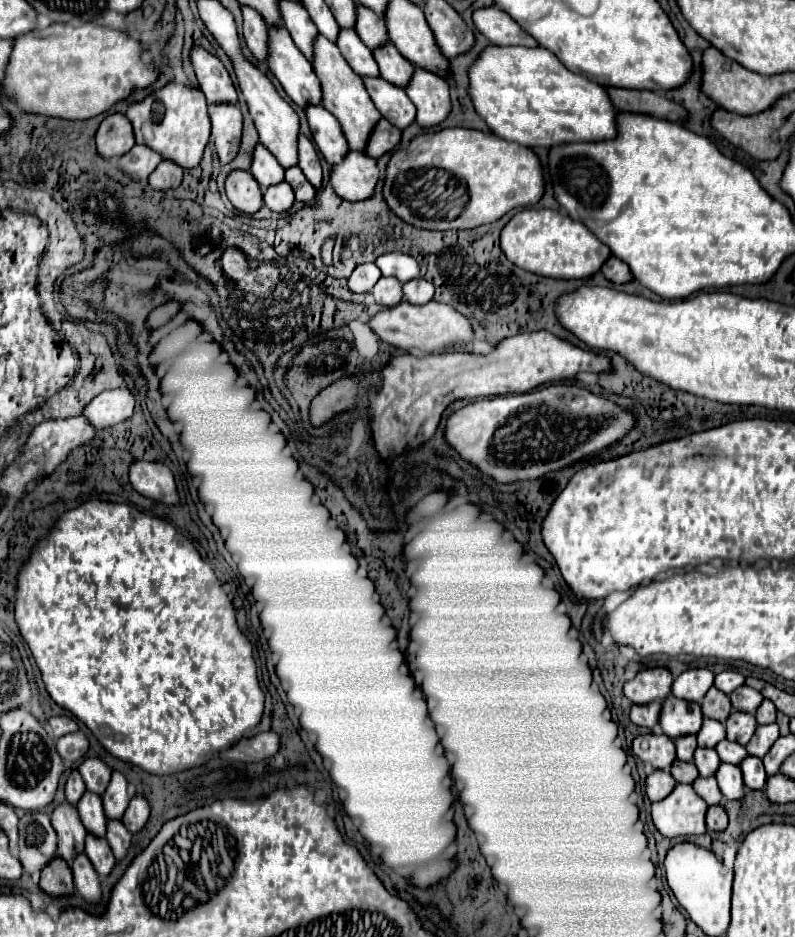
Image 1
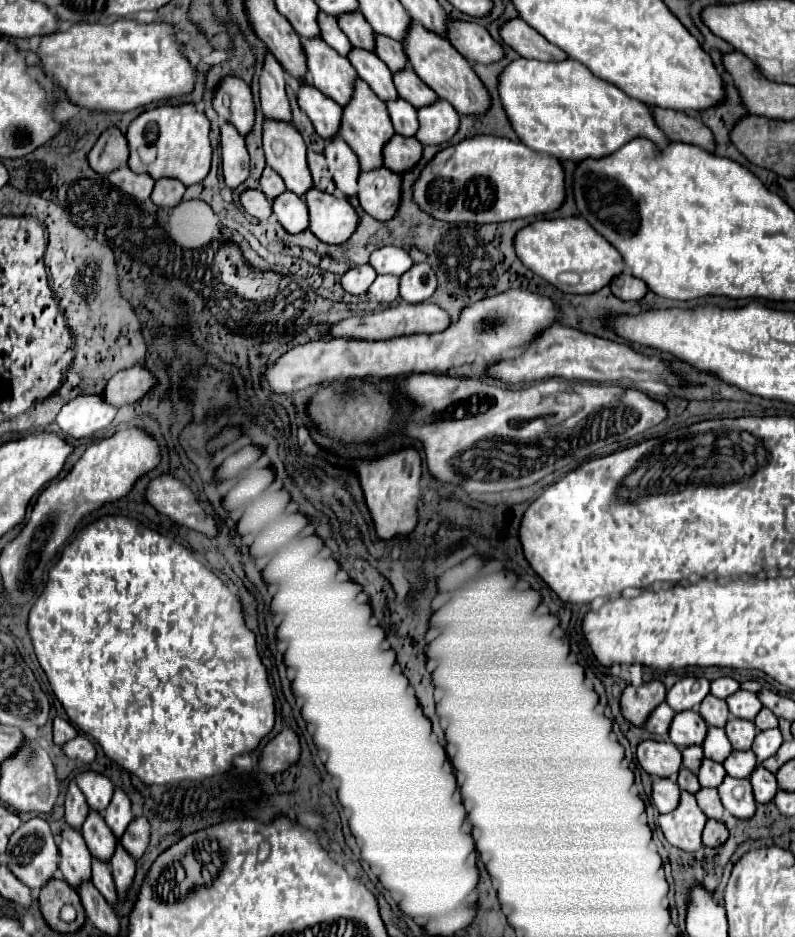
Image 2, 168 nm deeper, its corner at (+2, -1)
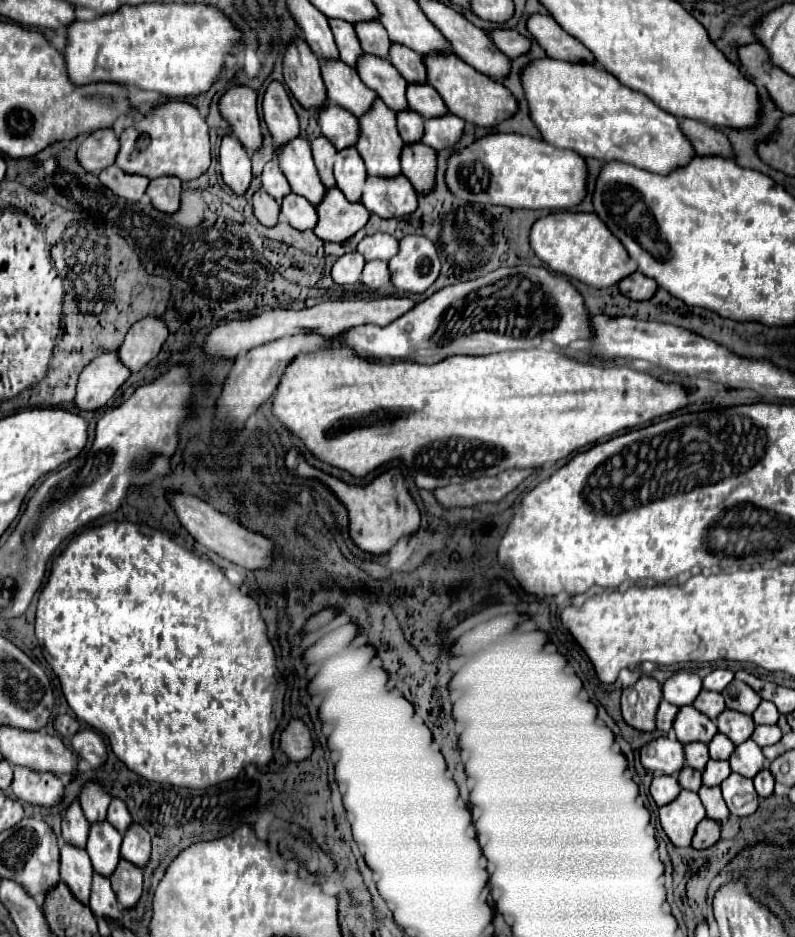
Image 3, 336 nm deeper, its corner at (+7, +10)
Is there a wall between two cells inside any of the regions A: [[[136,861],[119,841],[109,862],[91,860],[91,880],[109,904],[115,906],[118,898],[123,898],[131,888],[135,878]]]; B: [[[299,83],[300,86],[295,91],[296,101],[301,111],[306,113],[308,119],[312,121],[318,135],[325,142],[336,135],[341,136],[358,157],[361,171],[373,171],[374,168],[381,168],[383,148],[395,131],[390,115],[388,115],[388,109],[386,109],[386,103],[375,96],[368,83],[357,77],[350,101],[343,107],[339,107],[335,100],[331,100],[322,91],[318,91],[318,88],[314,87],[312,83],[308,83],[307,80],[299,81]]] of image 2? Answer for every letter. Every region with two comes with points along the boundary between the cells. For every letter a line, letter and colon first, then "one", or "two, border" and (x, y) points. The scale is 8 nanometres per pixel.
A: two, border (109, 862), (111, 876), (119, 897)
B: two, border (343, 107), (340, 121), (337, 135)

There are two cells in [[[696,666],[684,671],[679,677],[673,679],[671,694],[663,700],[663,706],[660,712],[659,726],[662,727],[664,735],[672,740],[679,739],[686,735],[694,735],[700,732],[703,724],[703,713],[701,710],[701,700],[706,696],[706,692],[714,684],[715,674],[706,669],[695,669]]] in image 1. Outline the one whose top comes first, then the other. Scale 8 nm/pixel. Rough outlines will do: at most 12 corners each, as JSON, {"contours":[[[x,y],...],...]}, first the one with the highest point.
{"contours":[[[706,669],[684,671],[673,679],[671,696],[700,703],[714,684]],[[669,695],[659,726],[672,740],[700,732],[700,703]]]}

